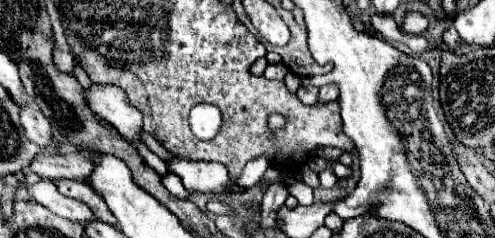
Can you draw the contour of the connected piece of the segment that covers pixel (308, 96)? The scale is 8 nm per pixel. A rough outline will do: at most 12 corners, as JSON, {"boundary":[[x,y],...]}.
{"boundary":[[302,85],[296,95],[304,105],[318,103],[318,87]]}

